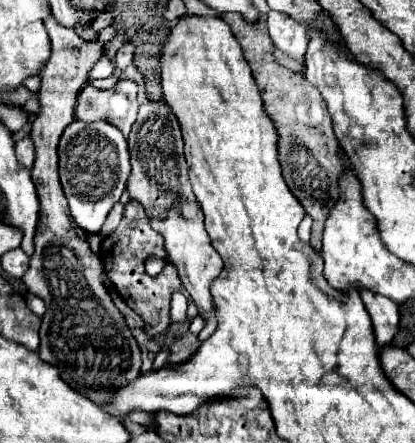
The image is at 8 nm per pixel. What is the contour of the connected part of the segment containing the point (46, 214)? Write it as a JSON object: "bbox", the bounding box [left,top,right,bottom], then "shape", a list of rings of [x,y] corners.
{"bbox":[22,18,140,406],"shape":[[[56,18],[46,20],[46,30],[52,40],[52,56],[42,70],[40,112],[32,124],[32,142],[36,146],[36,160],[32,178],[40,198],[40,222],[34,236],[34,254],[28,272],[22,276],[26,290],[44,300],[46,312],[40,326],[38,356],[56,366],[62,380],[78,394],[86,396],[98,406],[108,406],[118,388],[140,376],[140,348],[124,322],[124,316],[112,302],[104,288],[104,264],[98,254],[90,250],[86,232],[74,222],[64,190],[58,178],[58,142],[66,126],[74,120],[76,96],[90,82],[88,74],[104,56],[104,42],[115,35],[115,26],[102,30],[99,42],[82,40],[74,30],[58,26]]]}

